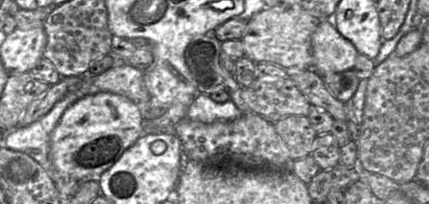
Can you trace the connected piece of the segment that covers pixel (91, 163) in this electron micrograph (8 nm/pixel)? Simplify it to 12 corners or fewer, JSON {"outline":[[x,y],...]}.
{"outline":[[112,92],[70,105],[51,134],[67,178],[98,180],[143,134]]}

